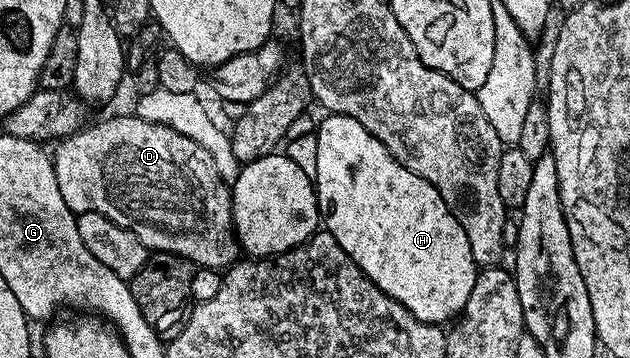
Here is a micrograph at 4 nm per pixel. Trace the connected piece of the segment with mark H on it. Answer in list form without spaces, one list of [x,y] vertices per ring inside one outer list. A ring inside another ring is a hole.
[[[332,113],[324,116],[324,118],[324,121],[320,120],[318,122],[313,133],[317,143],[317,171],[313,180],[315,194],[319,200],[319,215],[326,232],[331,233],[333,239],[337,239],[337,243],[341,243],[341,247],[347,252],[349,259],[353,259],[353,263],[357,263],[357,267],[361,267],[361,271],[365,276],[382,293],[397,299],[397,303],[401,303],[401,307],[408,309],[417,319],[421,319],[430,325],[442,326],[443,321],[448,320],[447,322],[450,322],[452,319],[458,318],[462,314],[465,303],[475,286],[477,266],[473,259],[473,251],[469,251],[469,239],[465,235],[459,220],[451,214],[451,206],[448,205],[445,199],[441,199],[441,195],[437,191],[437,187],[433,187],[433,183],[429,183],[424,177],[413,171],[409,171],[409,167],[402,165],[372,133],[365,131],[365,127],[361,127],[361,123],[357,123],[357,119],[346,117],[340,113]]]

